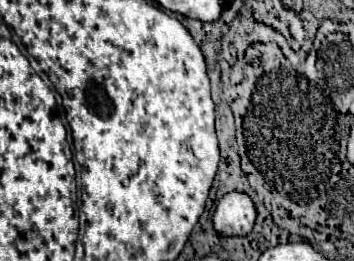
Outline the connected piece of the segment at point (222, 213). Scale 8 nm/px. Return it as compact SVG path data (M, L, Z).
M233 190L219 200L213 224L221 236L245 236L251 232L255 218L257 210L251 198L245 192Z

